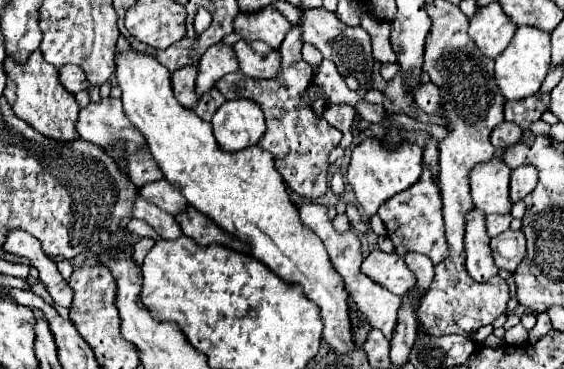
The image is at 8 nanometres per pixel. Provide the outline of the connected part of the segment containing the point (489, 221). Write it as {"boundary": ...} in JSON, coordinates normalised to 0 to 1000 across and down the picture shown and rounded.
{"boundary":[[[863,583],[863,593],[860,593],[863,637],[867,637],[867,642],[881,642],[885,631],[899,626],[906,593],[910,593],[906,583]]]}

